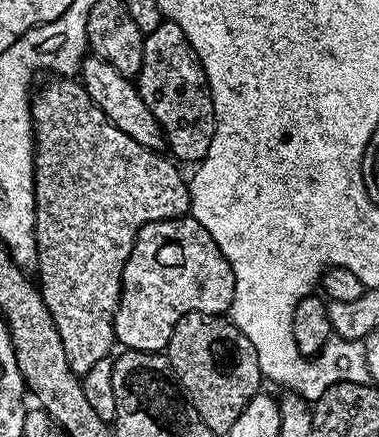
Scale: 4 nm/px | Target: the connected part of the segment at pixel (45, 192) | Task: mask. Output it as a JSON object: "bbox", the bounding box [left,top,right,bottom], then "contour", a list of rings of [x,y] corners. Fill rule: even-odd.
{"bbox":[31,80,190,375],"contour":[[[80,80],[47,82],[38,93],[36,90],[32,94],[31,108],[33,110],[33,194],[37,204],[37,222],[33,228],[37,240],[35,273],[39,278],[43,303],[47,303],[47,311],[51,311],[51,319],[55,319],[55,331],[59,331],[59,339],[63,339],[63,352],[67,355],[67,363],[71,363],[73,373],[84,375],[87,371],[91,371],[91,367],[95,367],[95,363],[106,360],[114,352],[113,320],[121,298],[123,269],[133,250],[138,231],[153,221],[172,221],[175,217],[186,216],[190,212],[189,183],[186,174],[181,174],[176,169],[178,166],[168,156],[161,157],[165,155],[158,150],[143,147],[143,143],[135,143],[131,135],[123,135],[123,131],[119,131],[119,127],[115,127],[115,123],[111,123],[111,119],[107,119],[103,111],[99,111],[99,107],[89,98]]]}

